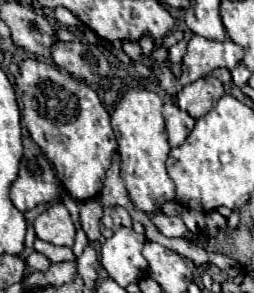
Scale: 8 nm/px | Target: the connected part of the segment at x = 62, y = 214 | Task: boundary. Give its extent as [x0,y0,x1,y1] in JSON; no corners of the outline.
[33,203,75,247]

